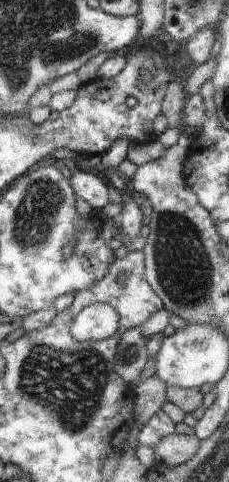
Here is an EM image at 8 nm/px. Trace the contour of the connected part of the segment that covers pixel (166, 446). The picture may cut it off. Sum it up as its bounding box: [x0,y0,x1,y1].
[156,433,202,466]

